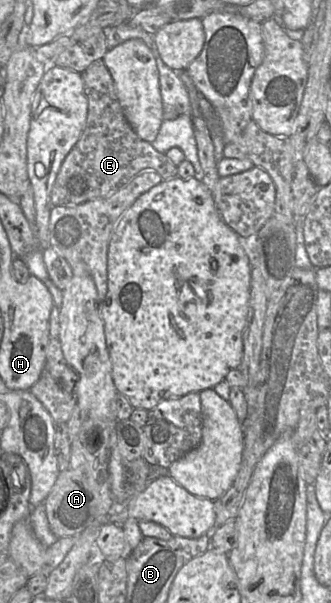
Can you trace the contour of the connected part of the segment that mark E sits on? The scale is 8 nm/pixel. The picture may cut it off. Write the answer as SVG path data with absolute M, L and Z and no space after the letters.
M98 59L94 61L83 73L81 73L82 79L84 81L84 88L85 88L85 94L88 98L88 117L85 129L79 139L79 141L75 144L75 146L72 148L72 150L69 152L69 154L64 159L60 170L58 172L58 175L56 177L55 183L53 185L53 188L51 190L50 194L50 202L52 206L74 206L78 205L93 199L98 198L104 198L107 197L124 186L126 186L136 175L139 173L145 171L145 170L155 170L157 171L160 176L163 178L163 180L169 180L173 178L178 177L178 167L166 156L164 153L158 152L152 145L152 143L142 140L134 131L130 123L128 122L124 111L122 109L122 106L119 102L119 99L117 97L117 93L115 90L115 85L113 78L110 74L110 71L108 70L107 66L105 65L103 59Z

